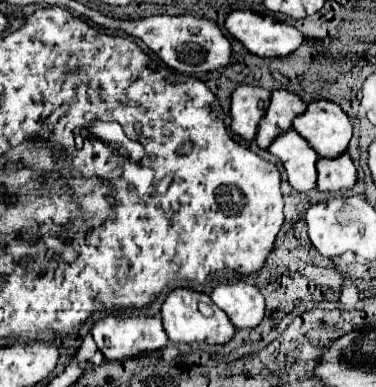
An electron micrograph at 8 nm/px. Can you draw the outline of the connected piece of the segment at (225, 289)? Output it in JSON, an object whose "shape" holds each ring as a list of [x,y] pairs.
{"shape":[[[246,282],[220,284],[210,294],[212,302],[226,312],[234,328],[256,328],[264,318],[264,296]]]}

